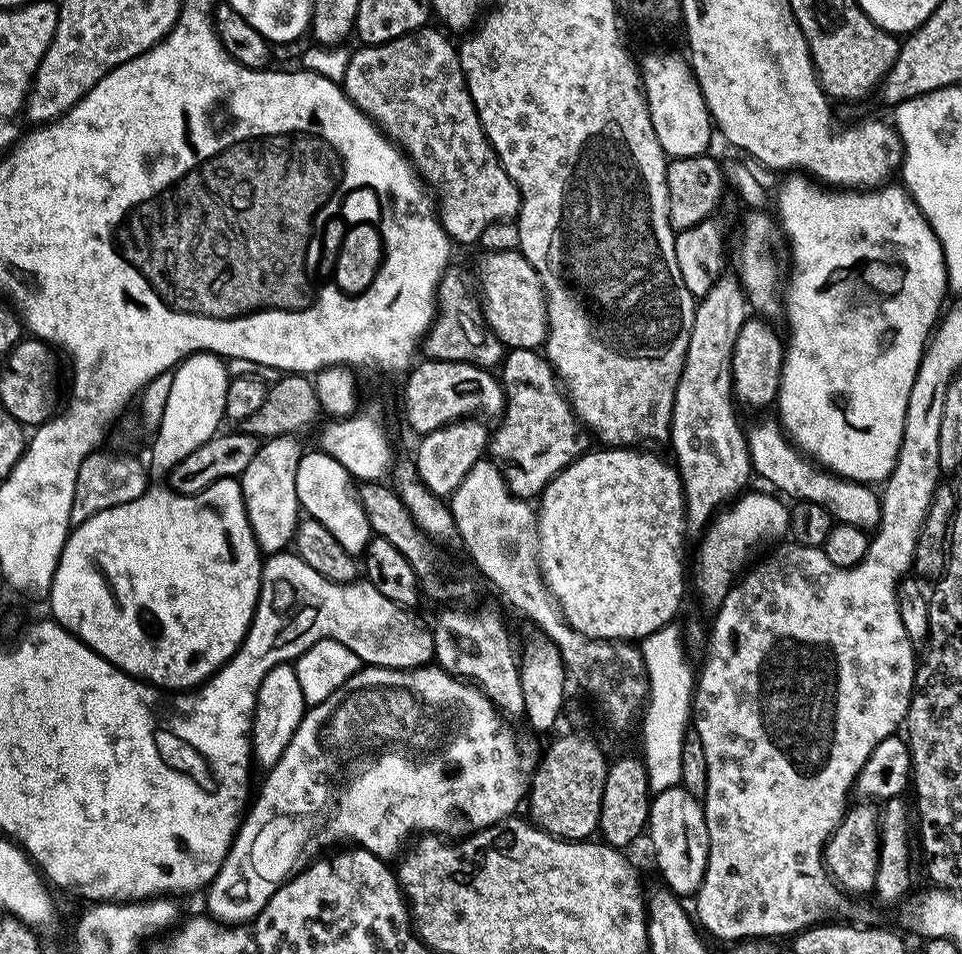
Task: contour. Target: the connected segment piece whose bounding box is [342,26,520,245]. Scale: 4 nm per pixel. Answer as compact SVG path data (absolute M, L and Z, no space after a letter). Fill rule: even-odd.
M432 27L418 28L385 44L357 47L357 52L348 57L342 87L350 102L371 116L376 127L412 161L416 175L434 193L440 224L449 237L457 245L475 245L490 222L510 220L519 213L520 190L500 165L482 130L478 110L462 74L457 45L451 44L439 27Z

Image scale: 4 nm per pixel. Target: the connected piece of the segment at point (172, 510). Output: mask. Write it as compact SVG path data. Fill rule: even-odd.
M222 478L206 490L193 496L183 496L167 486L149 487L136 501L114 506L94 514L88 521L73 527L60 555L60 561L54 574L50 601L52 600L51 619L55 620L73 636L79 636L83 644L92 648L102 658L106 658L127 676L134 676L153 688L161 690L192 690L210 679L225 662L243 645L248 628L252 624L252 615L256 613L256 599L260 596L260 573L262 571L262 553L250 530L250 518L246 514L244 495L239 479Z

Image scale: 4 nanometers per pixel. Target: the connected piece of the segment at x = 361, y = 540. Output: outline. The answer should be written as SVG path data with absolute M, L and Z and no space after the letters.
M314 448L312 452L305 451L299 458L295 490L303 513L322 522L322 526L330 530L330 534L333 534L347 553L358 556L365 551L374 533L355 483L339 457L318 448Z

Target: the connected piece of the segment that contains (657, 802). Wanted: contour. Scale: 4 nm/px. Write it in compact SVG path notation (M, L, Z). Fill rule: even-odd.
M679 785L655 793L648 812L649 838L665 887L681 898L693 897L705 877L709 856L709 831L703 803Z

